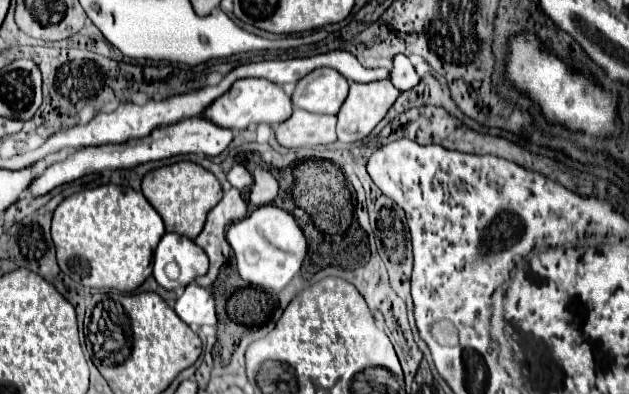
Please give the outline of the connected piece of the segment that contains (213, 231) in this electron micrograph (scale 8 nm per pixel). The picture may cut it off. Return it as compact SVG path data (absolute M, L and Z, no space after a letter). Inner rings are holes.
M231 188L223 196L223 200L209 212L203 232L195 238L195 244L203 248L205 254L209 256L209 272L195 280L199 286L209 288L215 282L219 268L229 260L229 252L231 252L231 246L225 238L227 226L235 220L245 218L245 214L247 214L247 204L237 188Z

